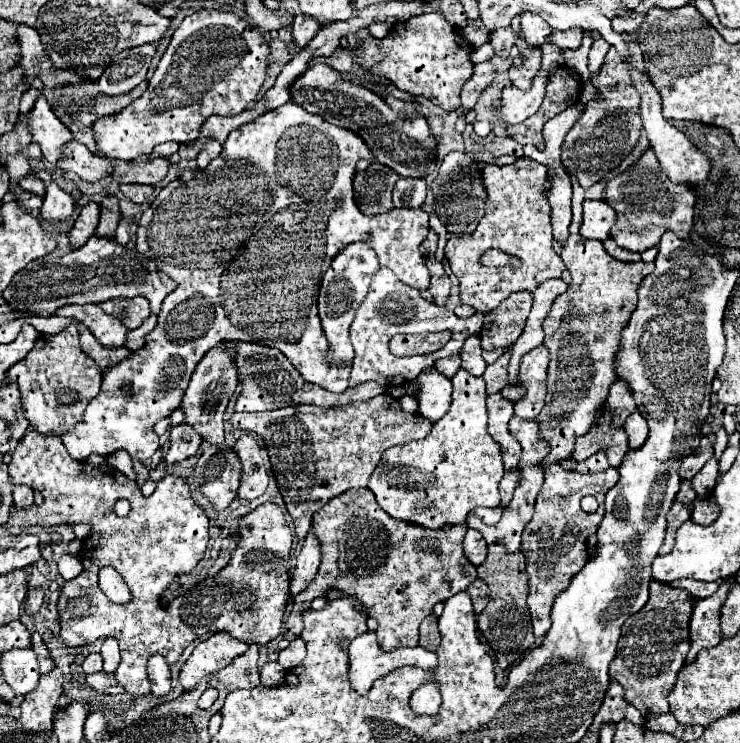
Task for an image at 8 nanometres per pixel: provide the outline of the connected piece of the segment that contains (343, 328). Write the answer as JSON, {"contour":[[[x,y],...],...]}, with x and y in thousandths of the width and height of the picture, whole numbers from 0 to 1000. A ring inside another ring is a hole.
{"contour":[[[476,327],[465,338],[459,338],[449,357],[436,370],[432,384],[432,397],[430,397],[430,421],[435,432],[438,451],[443,456],[443,470],[441,470],[441,486],[454,494],[468,494],[478,483],[478,472],[470,456],[470,443],[473,435],[484,419],[484,413],[492,408],[497,397],[497,386],[514,362],[508,341],[492,330],[492,327]]]}

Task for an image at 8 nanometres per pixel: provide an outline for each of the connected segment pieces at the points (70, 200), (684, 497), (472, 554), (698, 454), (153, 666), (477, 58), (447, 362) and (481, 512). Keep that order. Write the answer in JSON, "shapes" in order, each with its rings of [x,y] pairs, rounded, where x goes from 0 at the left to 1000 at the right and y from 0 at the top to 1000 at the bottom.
{"shapes":[[[[76,246],[70,252],[65,249],[62,265],[59,265],[59,273],[57,273],[57,281],[54,281],[54,292],[57,292],[59,300],[78,303],[81,297],[95,295],[100,281],[103,281],[103,271],[95,260],[78,254]]],[[[922,647],[922,650],[919,650],[919,661],[914,664],[914,674],[930,682],[930,680],[938,677],[938,672],[941,672],[941,661],[938,661],[935,650],[932,650],[932,647]]],[[[641,712],[630,715],[630,723],[627,723],[627,747],[643,763],[649,758],[654,758],[654,752],[657,752],[657,728],[649,720],[649,715],[641,715]]],[[[949,588],[943,604],[941,604],[938,610],[930,610],[930,612],[922,618],[919,634],[916,634],[919,642],[922,642],[922,645],[935,645],[935,642],[949,631],[949,626],[951,626],[959,615],[962,615],[962,596],[959,596],[954,588]]],[[[208,882],[200,890],[200,914],[205,919],[208,935],[224,938],[230,933],[230,898],[216,882]]],[[[654,58],[654,61],[643,63],[643,66],[638,66],[638,71],[635,71],[638,74],[638,87],[646,87],[651,82],[659,82],[665,77],[665,71],[668,71],[668,66],[665,66],[662,58]]],[[[616,475],[616,478],[611,478],[611,480],[605,480],[605,483],[592,483],[589,489],[586,489],[586,497],[589,499],[595,499],[597,505],[603,505],[603,507],[611,507],[619,497],[622,497],[622,475]]],[[[646,682],[646,685],[641,685],[641,688],[635,688],[632,690],[632,696],[635,693],[641,693],[641,696],[646,696],[654,707],[668,707],[668,704],[673,704],[676,701],[676,693],[678,693],[678,685],[657,685],[657,682]]]]}

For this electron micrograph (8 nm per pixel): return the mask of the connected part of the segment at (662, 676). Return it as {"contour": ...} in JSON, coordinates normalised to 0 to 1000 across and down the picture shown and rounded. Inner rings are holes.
{"contour":[[[881,779],[876,812],[841,841],[835,879],[824,892],[824,914],[841,922],[843,943],[865,954],[870,968],[886,968],[897,960],[900,933],[914,917],[914,906],[924,895],[932,873],[930,836],[935,817],[938,803],[930,795],[903,790],[903,785],[897,787]],[[911,873],[924,873],[924,879]]]}

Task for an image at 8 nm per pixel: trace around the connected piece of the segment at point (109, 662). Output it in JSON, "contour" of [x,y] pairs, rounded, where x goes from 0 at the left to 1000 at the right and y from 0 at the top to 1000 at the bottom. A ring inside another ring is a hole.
{"contour":[[[146,857],[141,860],[138,865],[138,873],[135,873],[135,882],[141,884],[141,903],[143,906],[154,906],[159,892],[162,892],[162,876],[159,876],[159,863]]]}

